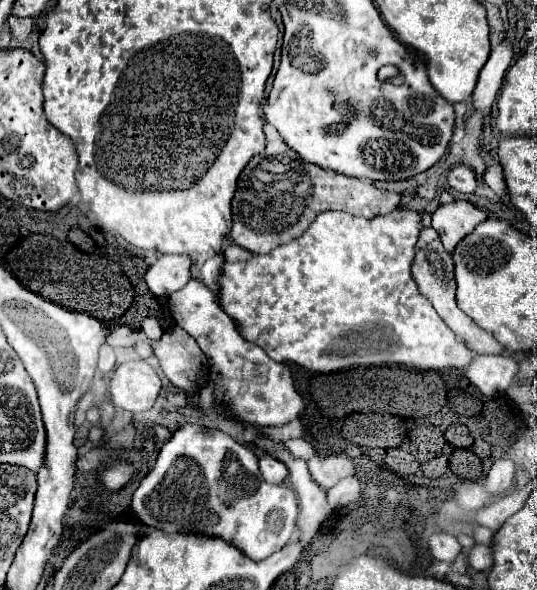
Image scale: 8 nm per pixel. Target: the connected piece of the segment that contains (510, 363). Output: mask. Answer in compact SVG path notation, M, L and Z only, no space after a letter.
M476 356L464 370L464 378L484 396L504 392L516 378L518 364L512 356Z

